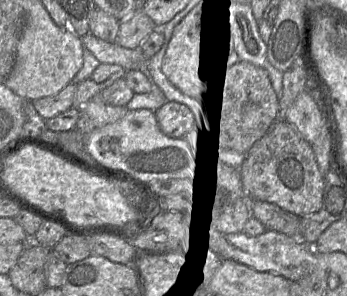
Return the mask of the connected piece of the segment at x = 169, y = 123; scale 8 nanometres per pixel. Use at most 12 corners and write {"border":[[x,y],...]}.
{"border":[[166,102],[156,112],[160,131],[181,139],[192,127],[190,109]]}

